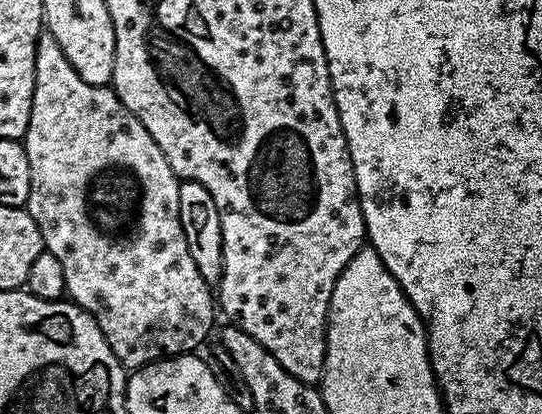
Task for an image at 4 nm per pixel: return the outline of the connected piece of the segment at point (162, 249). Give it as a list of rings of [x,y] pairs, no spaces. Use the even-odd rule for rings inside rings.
[[[48,32],[39,35],[36,44],[32,112],[28,120],[24,145],[32,172],[30,195],[25,209],[30,211],[32,220],[36,220],[40,228],[45,253],[56,256],[56,260],[60,260],[60,268],[64,268],[66,294],[72,299],[74,305],[82,307],[94,317],[108,348],[112,348],[119,364],[127,371],[133,372],[139,370],[141,366],[147,366],[149,362],[157,362],[160,358],[172,358],[197,351],[199,344],[211,337],[210,329],[214,326],[214,310],[216,314],[216,298],[212,293],[211,283],[206,282],[204,276],[200,276],[200,268],[196,268],[196,263],[192,261],[192,256],[188,252],[188,240],[184,240],[178,195],[180,179],[168,164],[164,152],[160,152],[156,140],[152,140],[148,128],[140,124],[138,117],[120,101],[113,89],[110,86],[93,86],[88,84],[88,80],[80,80],[68,56],[64,56],[60,44],[56,44],[56,40]]]

